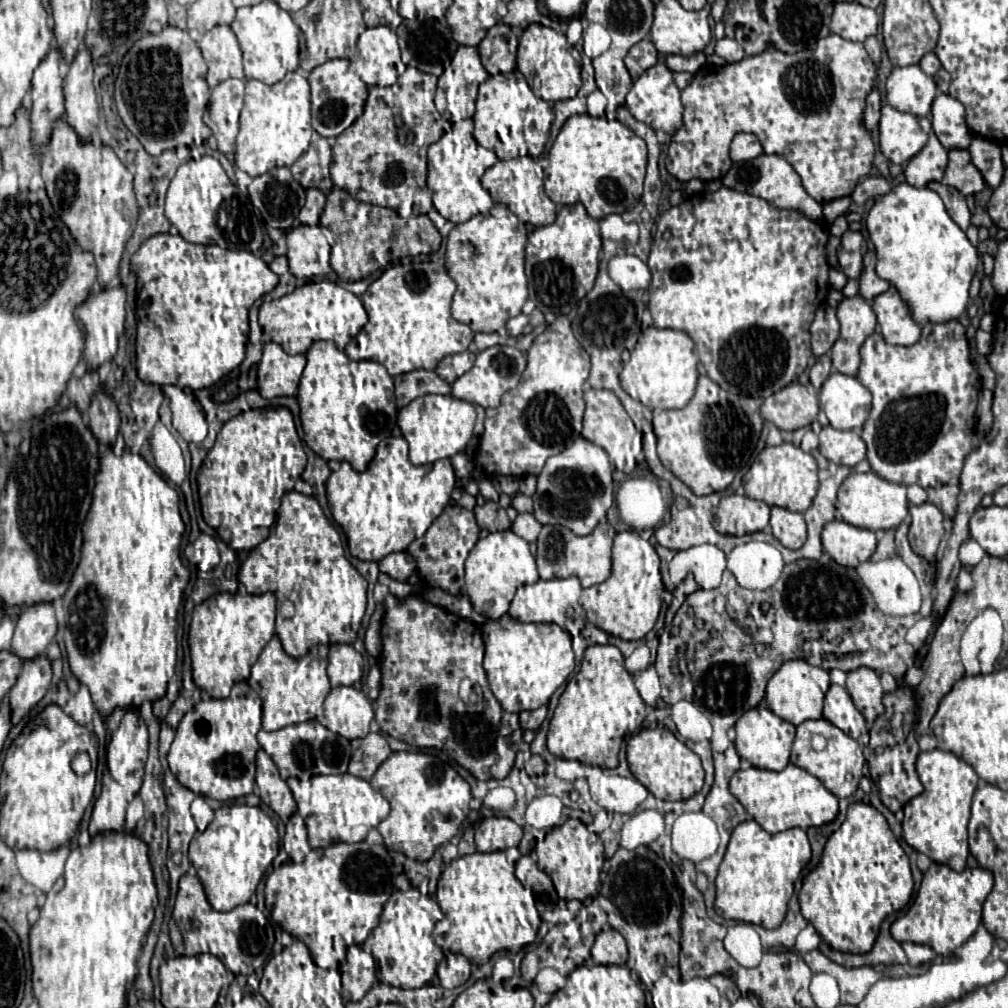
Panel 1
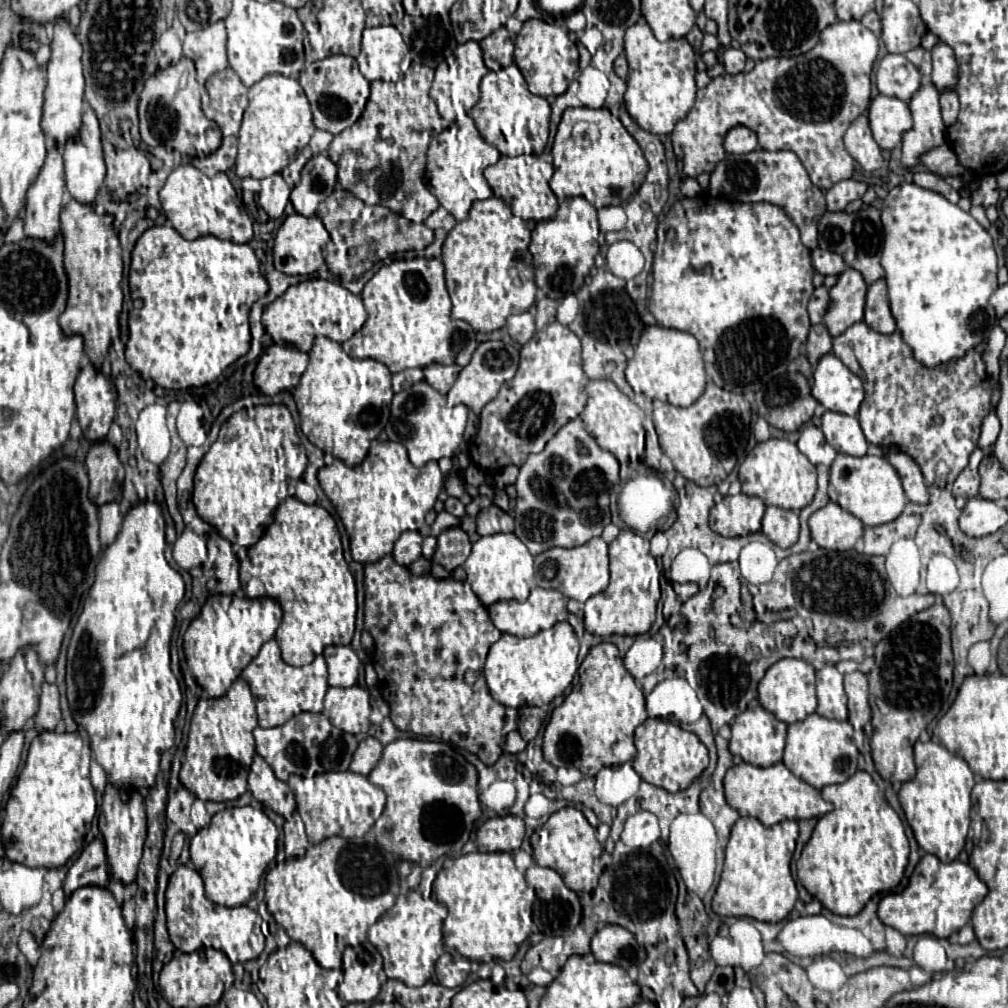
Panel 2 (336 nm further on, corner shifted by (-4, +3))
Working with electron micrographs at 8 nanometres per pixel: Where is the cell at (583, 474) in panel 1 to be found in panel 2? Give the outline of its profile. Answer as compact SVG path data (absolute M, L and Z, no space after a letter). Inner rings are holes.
M574 419L564 425L546 445L542 453L530 455L526 463L520 467L520 475L516 481L516 537L528 547L532 555L538 555L550 547L578 547L598 537L604 525L610 523L610 489L618 483L618 459L598 447L592 435L586 433L582 419Z

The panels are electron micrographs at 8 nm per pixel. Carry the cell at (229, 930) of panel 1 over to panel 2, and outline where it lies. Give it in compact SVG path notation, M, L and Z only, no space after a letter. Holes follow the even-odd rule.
M180 865L172 875L166 889L166 917L168 933L174 947L184 953L192 953L200 948L214 948L228 955L232 963L246 963L258 959L264 951L264 935L260 931L262 917L246 905L222 907L206 899L204 883L198 871L190 865ZM222 913L222 915L210 915ZM228 913L228 915L224 915Z

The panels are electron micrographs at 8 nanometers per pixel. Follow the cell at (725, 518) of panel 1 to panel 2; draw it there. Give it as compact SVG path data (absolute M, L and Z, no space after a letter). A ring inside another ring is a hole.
M744 493L736 497L726 495L712 507L710 527L724 537L746 537L760 531L764 509L766 505L758 497L750 497Z

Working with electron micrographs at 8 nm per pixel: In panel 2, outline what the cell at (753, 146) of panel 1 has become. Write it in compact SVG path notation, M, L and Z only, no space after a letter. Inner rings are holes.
M734 127L724 139L724 149L726 153L750 153L758 149L756 133L748 127Z

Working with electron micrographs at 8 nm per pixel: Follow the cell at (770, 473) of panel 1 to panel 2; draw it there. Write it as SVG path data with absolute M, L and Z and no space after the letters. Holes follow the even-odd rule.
M768 439L758 443L740 465L742 493L760 497L766 505L800 511L812 503L816 493L816 467L788 439Z

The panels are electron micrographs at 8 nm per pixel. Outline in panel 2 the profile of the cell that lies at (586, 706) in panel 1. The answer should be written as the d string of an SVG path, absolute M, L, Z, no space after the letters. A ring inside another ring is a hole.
M598 643L594 645L586 659L582 661L580 669L580 691L572 691L560 707L552 711L552 717L544 729L544 759L554 767L576 767L586 777L594 777L602 767L608 765L622 765L636 755L634 747L634 729L648 719L644 693L636 685L634 677L626 671L622 657L618 655L616 645L612 643Z

